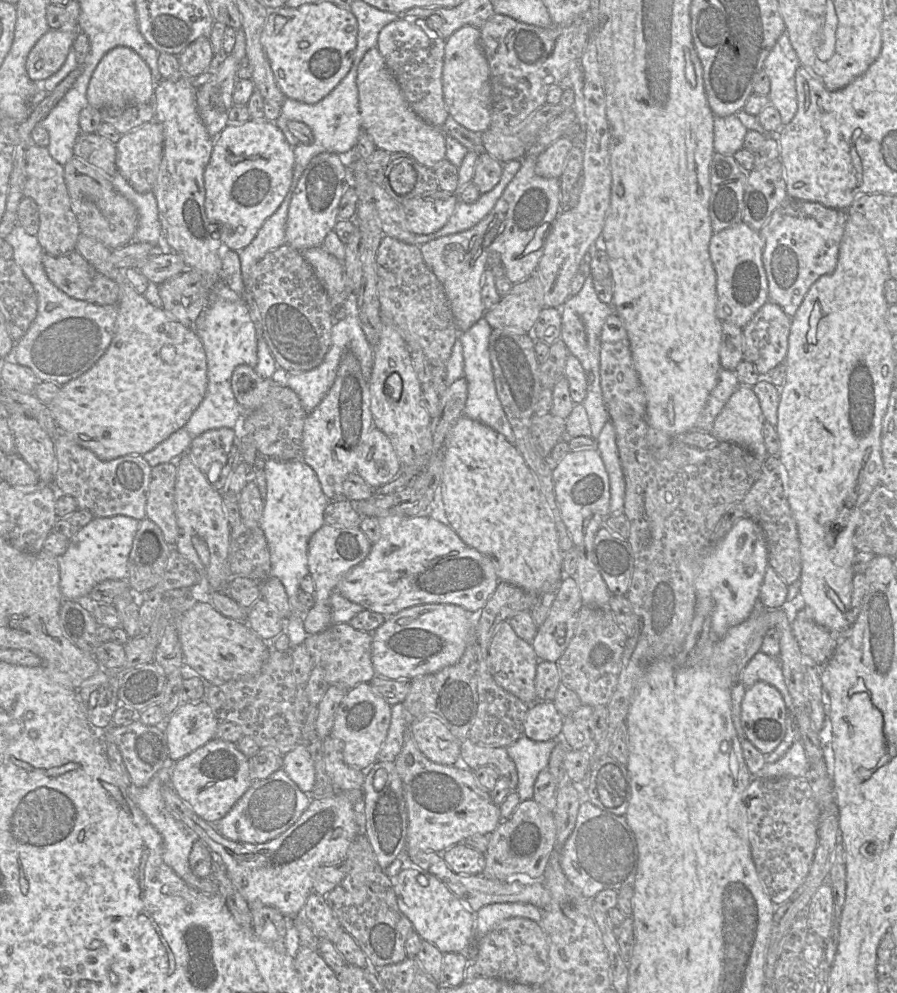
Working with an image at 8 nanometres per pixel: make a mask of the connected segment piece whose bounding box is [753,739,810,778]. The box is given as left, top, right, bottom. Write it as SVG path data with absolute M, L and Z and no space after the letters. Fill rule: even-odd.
M796 739L782 758L774 763L765 764L753 777L806 778L809 768L810 763L802 742Z

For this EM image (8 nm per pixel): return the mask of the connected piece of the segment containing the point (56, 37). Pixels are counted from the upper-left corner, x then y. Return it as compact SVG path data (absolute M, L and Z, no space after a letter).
M50 29L34 45L28 54L26 71L34 82L43 82L55 74L64 64L72 48L78 29Z

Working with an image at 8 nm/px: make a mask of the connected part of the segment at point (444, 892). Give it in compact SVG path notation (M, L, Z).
M402 869L394 879L394 889L400 911L410 920L419 936L434 944L443 954L466 953L475 944L475 917L441 880L421 869Z

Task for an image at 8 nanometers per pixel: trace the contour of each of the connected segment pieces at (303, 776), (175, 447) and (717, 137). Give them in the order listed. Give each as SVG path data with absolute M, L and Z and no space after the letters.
M303 744L283 755L282 769L295 782L299 789L310 795L315 784L313 760Z
M182 427L142 457L151 468L162 463L173 462L189 450L192 438L185 427Z
M736 115L714 116L713 146L715 152L734 155L743 148L747 131L748 129L742 125Z

